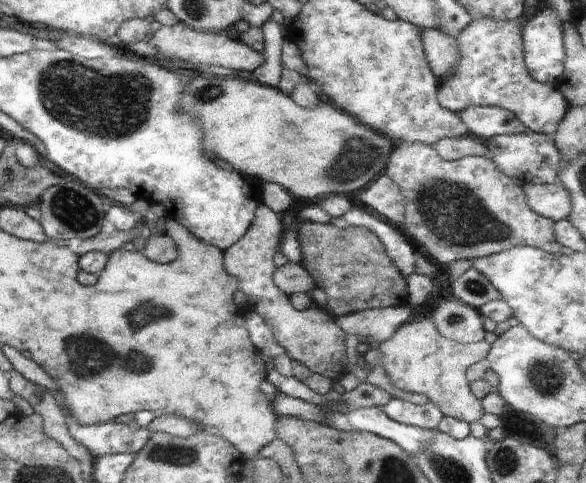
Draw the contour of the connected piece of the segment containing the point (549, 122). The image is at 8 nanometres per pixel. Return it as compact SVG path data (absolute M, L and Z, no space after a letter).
M518 20L471 21L456 39L461 49L459 67L446 82L439 84L440 103L448 111L459 114L470 106L496 106L511 111L529 130L554 135L568 115L570 104L561 90L540 83L527 70Z

